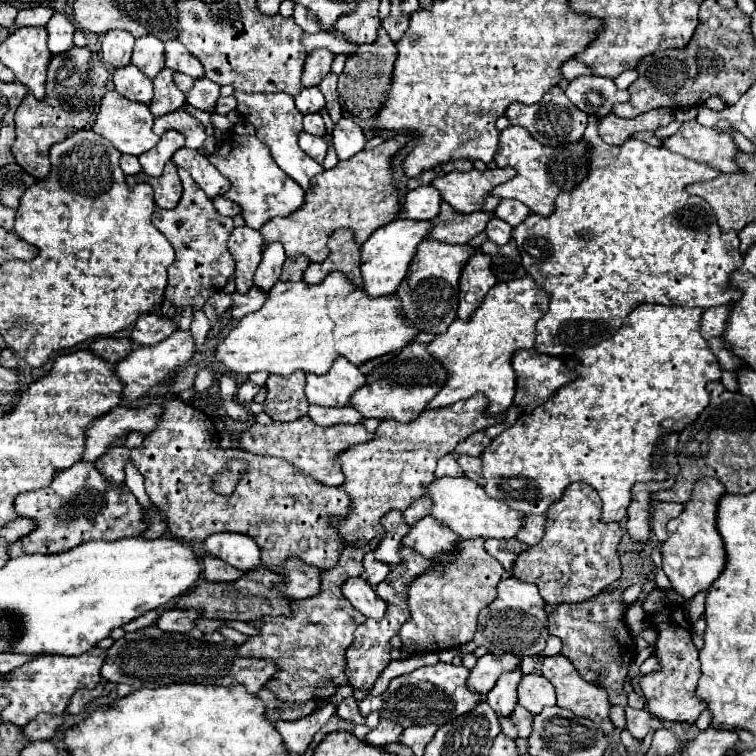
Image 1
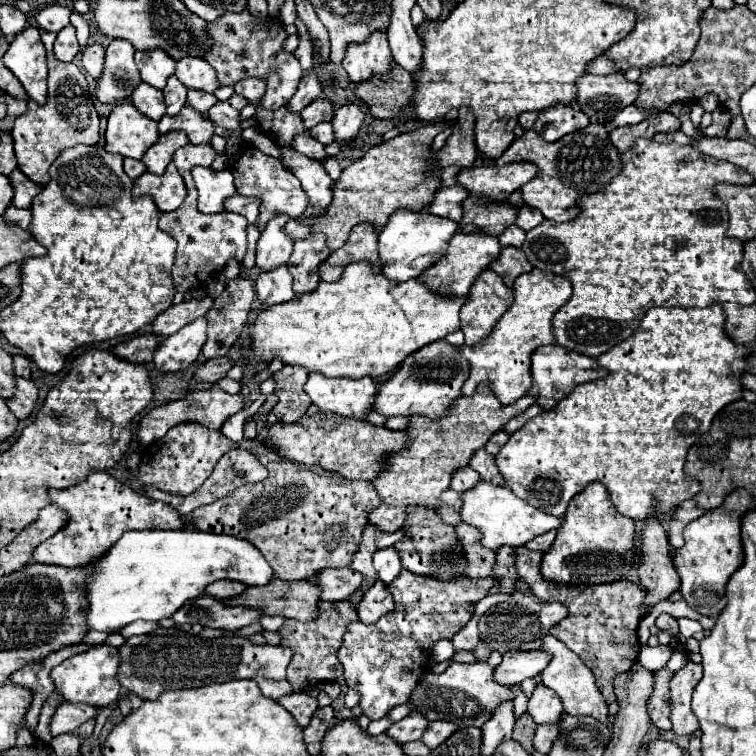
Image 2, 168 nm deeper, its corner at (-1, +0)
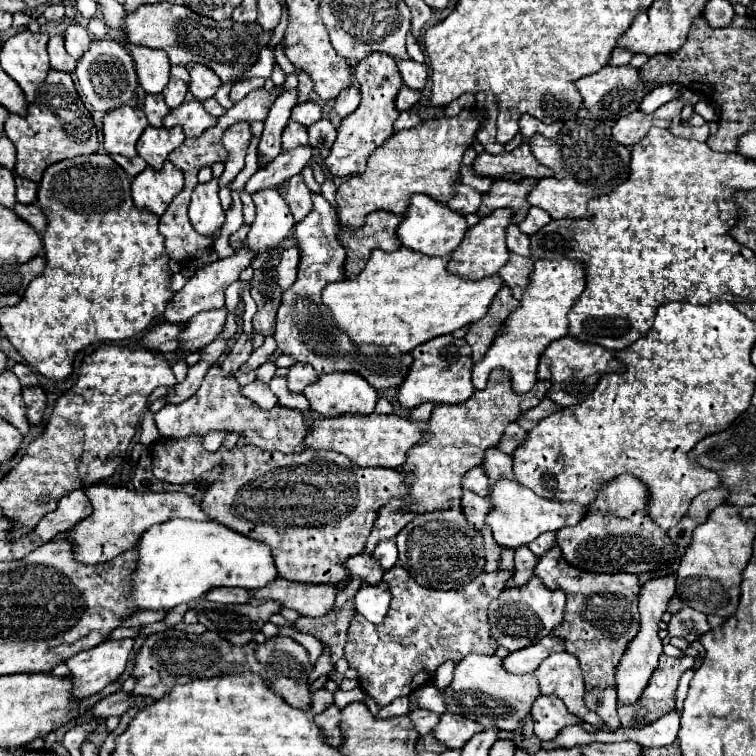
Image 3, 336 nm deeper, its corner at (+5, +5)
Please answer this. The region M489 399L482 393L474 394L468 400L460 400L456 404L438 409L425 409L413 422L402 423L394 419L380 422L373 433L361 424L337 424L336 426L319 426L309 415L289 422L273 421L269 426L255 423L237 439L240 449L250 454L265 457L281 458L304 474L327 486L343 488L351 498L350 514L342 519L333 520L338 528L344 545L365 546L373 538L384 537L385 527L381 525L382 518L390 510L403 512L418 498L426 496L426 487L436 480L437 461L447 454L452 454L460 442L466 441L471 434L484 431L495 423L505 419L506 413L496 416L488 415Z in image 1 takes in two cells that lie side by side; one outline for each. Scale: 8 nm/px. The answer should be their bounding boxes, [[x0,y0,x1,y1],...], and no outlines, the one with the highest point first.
[[333,393,506,546],[237,415,375,487]]

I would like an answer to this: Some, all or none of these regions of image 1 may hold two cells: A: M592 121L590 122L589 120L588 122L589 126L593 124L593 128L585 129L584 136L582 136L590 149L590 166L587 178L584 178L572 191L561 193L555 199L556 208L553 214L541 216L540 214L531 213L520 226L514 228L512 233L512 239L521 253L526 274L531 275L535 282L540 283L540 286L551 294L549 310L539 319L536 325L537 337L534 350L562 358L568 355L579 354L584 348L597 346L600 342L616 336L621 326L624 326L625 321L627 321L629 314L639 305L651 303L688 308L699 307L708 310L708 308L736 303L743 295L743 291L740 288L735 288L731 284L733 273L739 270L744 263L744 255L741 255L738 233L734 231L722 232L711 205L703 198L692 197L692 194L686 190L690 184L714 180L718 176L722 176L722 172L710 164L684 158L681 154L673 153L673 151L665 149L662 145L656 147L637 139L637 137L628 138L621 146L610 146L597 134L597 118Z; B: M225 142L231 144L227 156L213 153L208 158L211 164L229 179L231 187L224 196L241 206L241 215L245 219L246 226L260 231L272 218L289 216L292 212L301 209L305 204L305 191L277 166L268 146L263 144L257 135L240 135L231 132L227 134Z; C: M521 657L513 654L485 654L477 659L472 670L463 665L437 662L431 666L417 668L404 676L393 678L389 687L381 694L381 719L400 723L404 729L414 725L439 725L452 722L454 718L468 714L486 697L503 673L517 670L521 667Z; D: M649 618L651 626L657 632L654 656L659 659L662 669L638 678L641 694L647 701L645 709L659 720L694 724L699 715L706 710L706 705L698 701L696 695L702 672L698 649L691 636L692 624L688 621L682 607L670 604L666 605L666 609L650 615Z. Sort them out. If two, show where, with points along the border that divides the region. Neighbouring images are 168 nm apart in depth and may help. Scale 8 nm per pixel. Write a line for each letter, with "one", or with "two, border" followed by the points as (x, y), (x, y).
A: one
B: one
C: two, border (470, 670), (467, 685), (471, 689), (478, 691), (483, 697)
D: one

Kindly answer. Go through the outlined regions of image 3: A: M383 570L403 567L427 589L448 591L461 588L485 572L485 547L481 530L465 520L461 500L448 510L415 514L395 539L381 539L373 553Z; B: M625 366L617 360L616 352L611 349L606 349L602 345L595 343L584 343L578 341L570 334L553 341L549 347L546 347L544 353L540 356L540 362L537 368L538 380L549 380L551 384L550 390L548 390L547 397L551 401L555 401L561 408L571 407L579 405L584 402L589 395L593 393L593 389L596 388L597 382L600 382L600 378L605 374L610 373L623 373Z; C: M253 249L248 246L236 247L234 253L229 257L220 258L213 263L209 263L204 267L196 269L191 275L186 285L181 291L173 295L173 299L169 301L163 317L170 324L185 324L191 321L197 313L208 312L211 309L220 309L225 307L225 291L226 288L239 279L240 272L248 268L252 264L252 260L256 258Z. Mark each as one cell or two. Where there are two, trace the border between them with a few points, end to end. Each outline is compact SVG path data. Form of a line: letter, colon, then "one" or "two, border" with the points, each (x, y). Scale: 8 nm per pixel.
A: two, border (393, 539), (398, 551), (397, 565)
B: one
C: one

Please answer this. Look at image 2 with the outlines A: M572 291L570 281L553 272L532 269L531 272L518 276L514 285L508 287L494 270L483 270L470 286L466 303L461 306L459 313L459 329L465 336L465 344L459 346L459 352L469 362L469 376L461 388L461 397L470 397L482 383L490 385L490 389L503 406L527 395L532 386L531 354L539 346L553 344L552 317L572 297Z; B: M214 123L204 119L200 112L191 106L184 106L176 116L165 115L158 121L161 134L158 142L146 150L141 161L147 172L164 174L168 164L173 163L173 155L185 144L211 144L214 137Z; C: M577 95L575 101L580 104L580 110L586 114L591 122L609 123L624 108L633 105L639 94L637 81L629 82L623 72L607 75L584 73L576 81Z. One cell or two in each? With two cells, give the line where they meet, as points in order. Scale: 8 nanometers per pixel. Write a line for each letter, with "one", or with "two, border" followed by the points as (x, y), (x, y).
A: two, border (511, 287), (511, 304), (496, 320), (492, 329), (479, 342), (465, 344)
B: two, border (161, 135), (171, 130), (182, 130), (189, 142)
C: one

